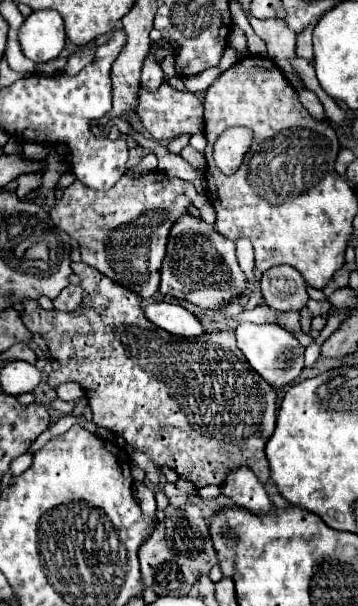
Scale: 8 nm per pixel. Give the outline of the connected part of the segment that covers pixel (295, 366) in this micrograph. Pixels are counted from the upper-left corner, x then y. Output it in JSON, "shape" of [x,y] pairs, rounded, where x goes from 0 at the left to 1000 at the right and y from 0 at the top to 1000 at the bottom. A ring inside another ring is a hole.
{"shape":[[[668,533],[662,540],[662,573],[690,589],[696,602],[774,645],[813,635],[824,629],[846,606],[852,606],[852,573],[791,540],[779,536],[712,536],[712,533]]]}

